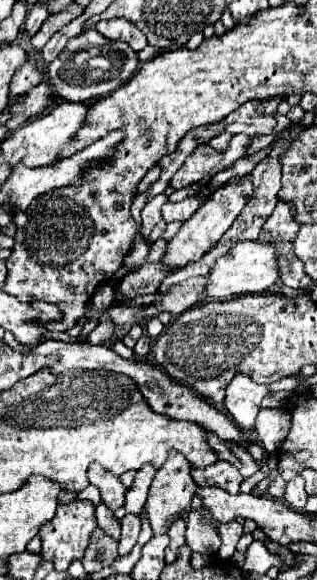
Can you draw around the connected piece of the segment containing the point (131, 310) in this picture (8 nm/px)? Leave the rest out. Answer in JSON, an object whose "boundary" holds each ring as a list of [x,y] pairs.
{"boundary":[[[112,306],[108,316],[114,322],[114,336],[120,340],[122,334],[126,334],[134,324],[142,324],[142,320],[136,316],[140,308],[138,306]]]}

